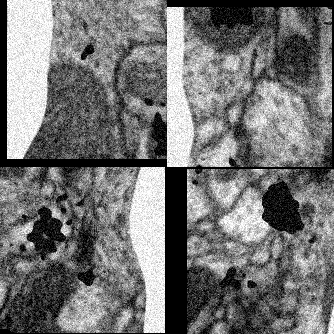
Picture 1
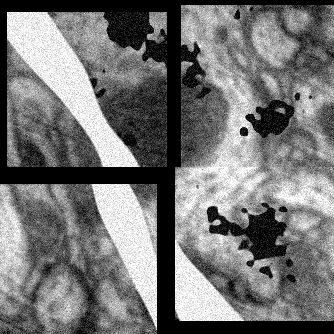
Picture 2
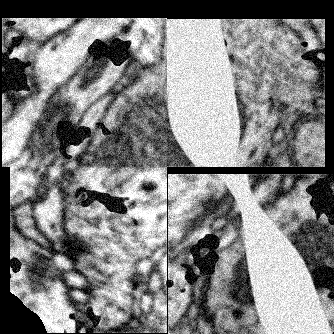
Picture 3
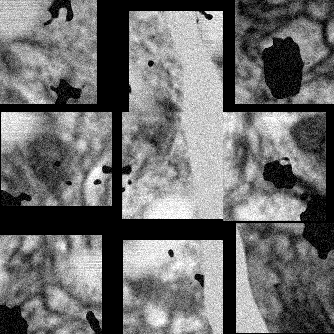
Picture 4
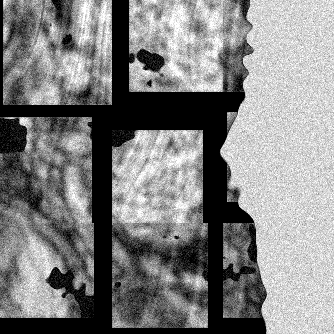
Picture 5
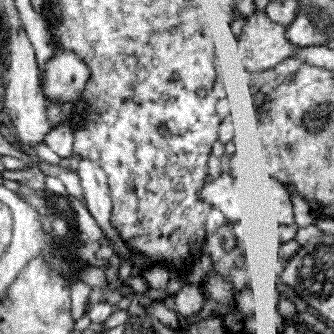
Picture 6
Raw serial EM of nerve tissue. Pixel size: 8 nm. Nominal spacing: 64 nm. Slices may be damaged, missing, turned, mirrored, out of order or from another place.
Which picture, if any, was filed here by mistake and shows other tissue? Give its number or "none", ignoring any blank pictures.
none

